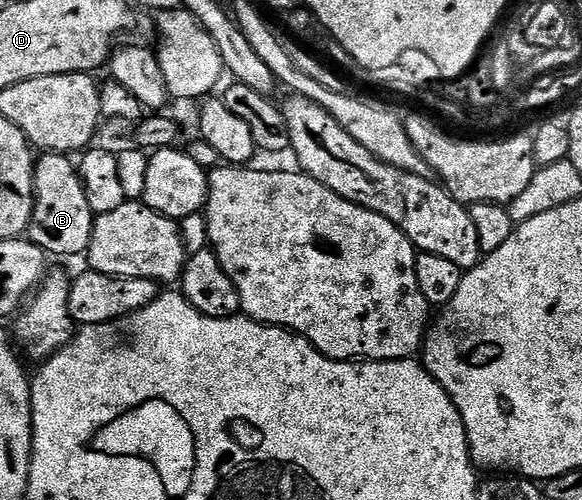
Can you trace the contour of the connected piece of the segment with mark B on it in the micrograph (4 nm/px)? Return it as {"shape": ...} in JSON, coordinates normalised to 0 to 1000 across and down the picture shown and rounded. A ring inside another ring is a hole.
{"shape":[[[79,306],[58,336],[58,442],[52,450],[52,484],[93,510],[139,512],[155,496],[165,436],[151,410],[136,336],[119,308]]]}

